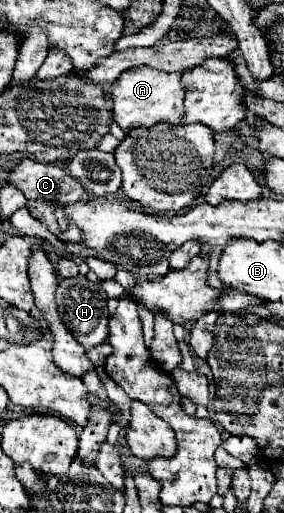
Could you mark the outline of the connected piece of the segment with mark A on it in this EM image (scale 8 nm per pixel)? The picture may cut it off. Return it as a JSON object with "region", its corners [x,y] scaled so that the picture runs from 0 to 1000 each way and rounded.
{"region":[[[486,129],[437,136],[387,172],[387,195],[394,195],[394,226],[401,238],[430,253],[486,250],[486,246],[535,246],[549,238],[592,238],[627,246],[634,226],[648,218],[641,195],[648,195],[648,172],[634,164],[634,144],[592,144],[528,129]]]}

